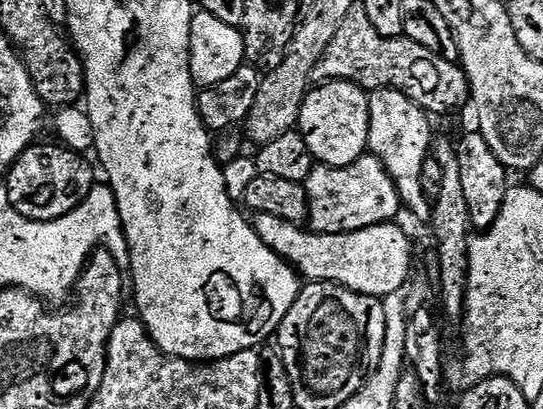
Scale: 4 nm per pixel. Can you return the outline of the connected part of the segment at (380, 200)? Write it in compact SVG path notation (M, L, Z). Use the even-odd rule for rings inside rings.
M368 155L363 158L363 165L364 169L356 165L341 169L313 168L307 180L312 191L308 199L316 197L316 201L308 201L308 211L314 211L314 224L310 227L320 227L320 233L324 233L324 227L328 227L328 233L348 233L391 222L396 217L394 215L401 211L402 204L383 163L377 157Z

